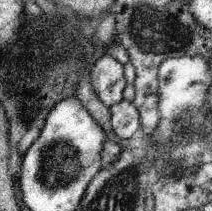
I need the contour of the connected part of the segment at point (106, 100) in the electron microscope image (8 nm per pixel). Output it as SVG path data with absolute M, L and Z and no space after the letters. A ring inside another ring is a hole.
M109 54L101 56L93 65L90 80L97 97L109 108L123 100L126 81L123 64Z

